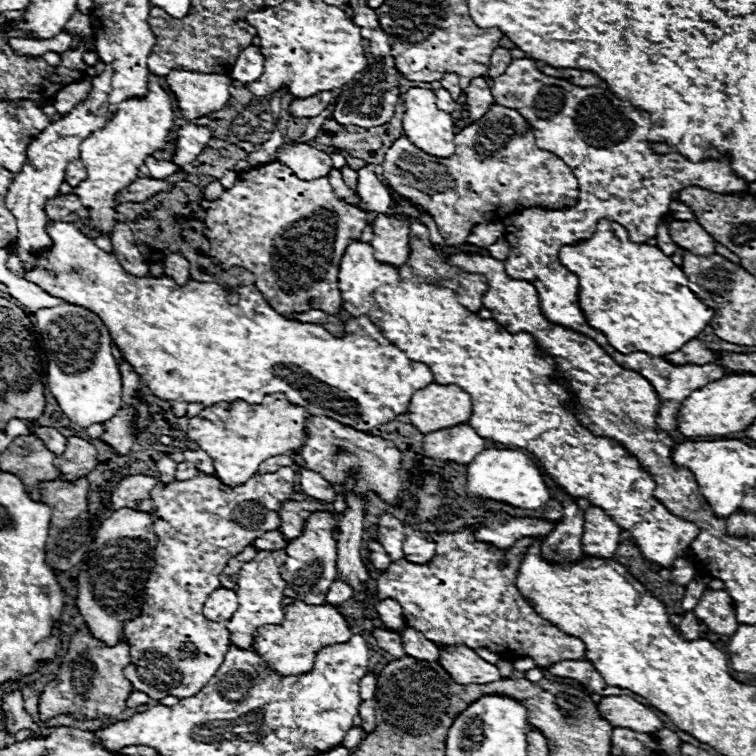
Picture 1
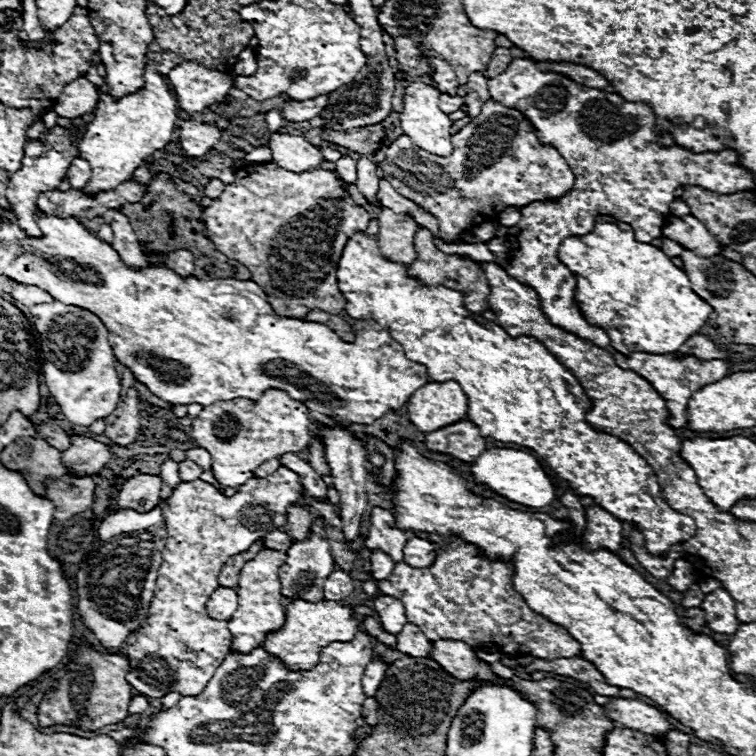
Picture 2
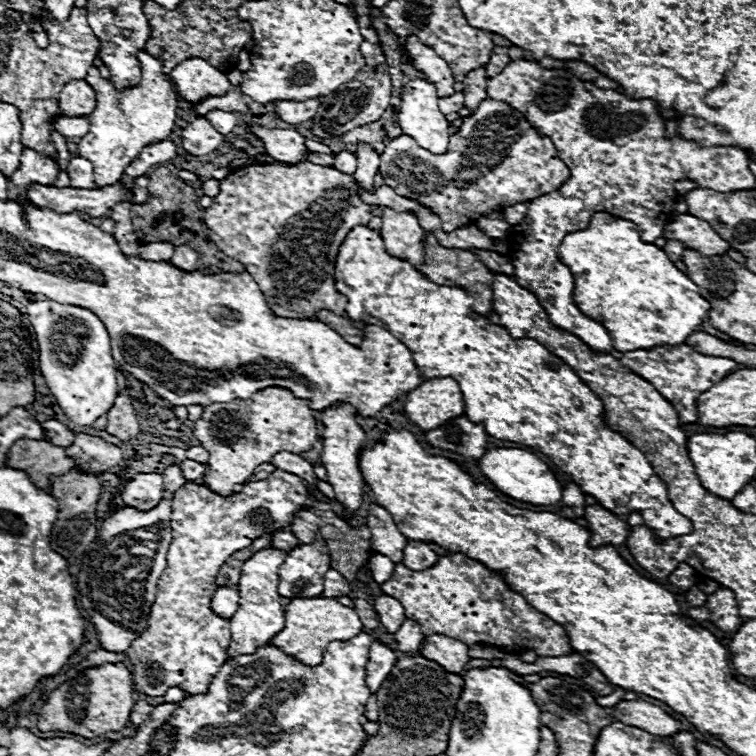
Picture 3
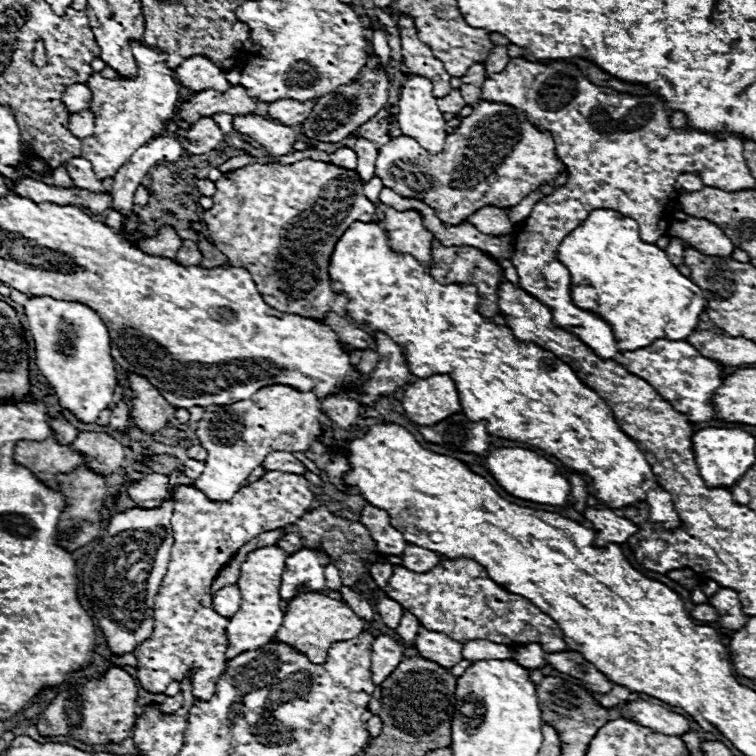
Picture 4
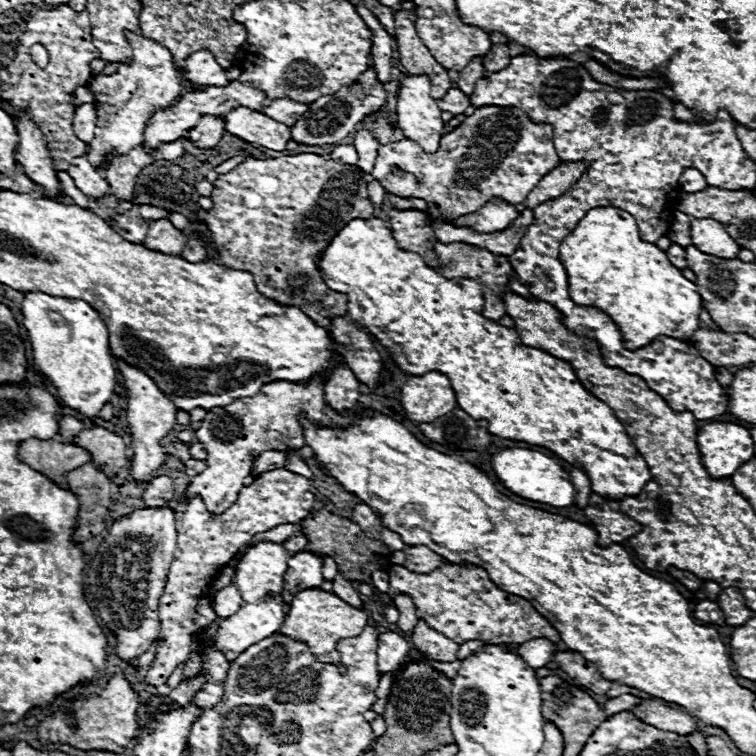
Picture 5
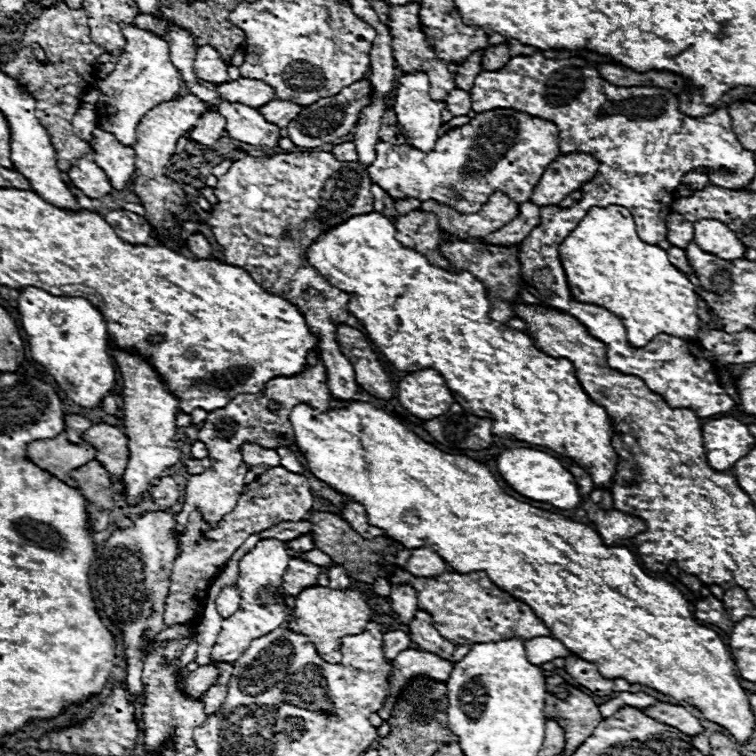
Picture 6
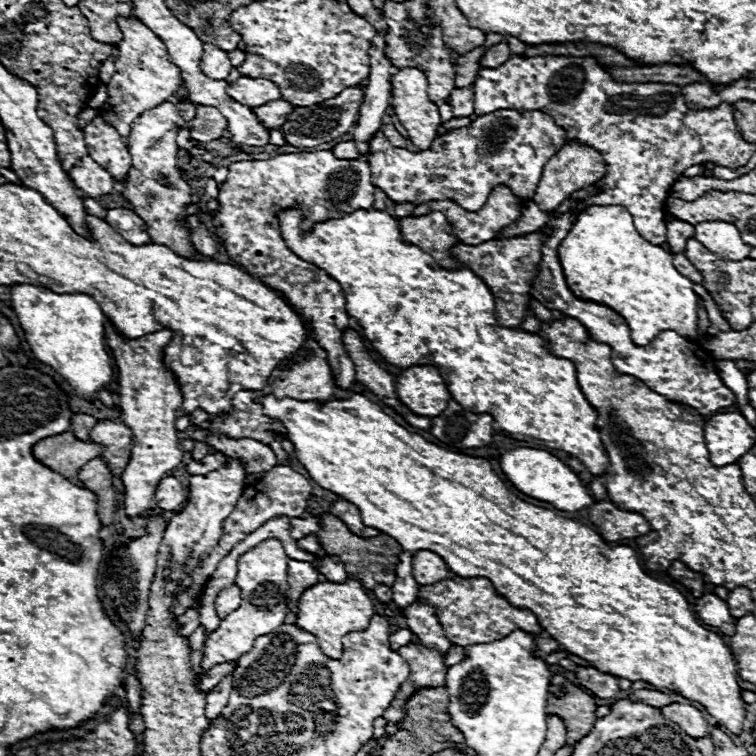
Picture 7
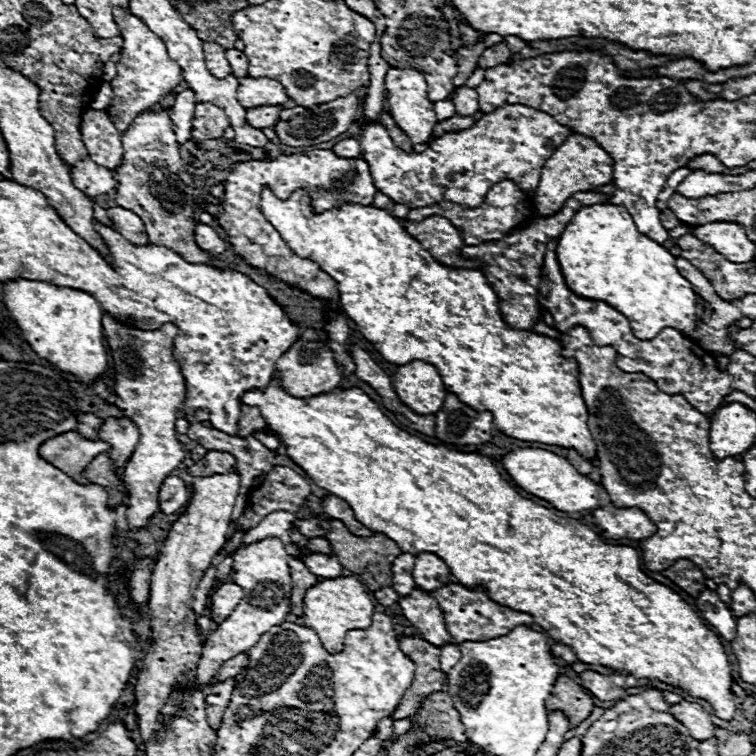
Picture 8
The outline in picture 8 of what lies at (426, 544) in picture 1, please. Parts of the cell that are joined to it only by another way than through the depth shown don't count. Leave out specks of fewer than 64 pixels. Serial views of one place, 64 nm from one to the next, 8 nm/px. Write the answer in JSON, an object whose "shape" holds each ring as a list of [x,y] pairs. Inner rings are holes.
{"shape":[[[422,552],[416,556],[412,576],[414,576],[416,586],[426,592],[434,592],[452,580],[450,568],[438,556],[428,554],[428,552]]]}

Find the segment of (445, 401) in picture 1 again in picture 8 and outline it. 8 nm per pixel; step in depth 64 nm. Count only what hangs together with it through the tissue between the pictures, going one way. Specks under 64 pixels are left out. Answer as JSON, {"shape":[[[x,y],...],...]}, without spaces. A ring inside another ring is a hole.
{"shape":[[[422,360],[398,366],[394,374],[394,388],[398,398],[416,414],[436,414],[448,394],[438,370]]]}

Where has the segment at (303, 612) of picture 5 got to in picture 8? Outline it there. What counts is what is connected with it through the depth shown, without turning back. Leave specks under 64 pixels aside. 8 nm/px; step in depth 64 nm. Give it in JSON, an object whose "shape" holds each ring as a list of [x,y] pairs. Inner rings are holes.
{"shape":[[[340,576],[330,580],[320,580],[308,588],[304,596],[304,624],[314,628],[328,652],[340,652],[344,644],[344,634],[356,628],[368,628],[374,614],[374,600],[360,580],[354,576]]]}

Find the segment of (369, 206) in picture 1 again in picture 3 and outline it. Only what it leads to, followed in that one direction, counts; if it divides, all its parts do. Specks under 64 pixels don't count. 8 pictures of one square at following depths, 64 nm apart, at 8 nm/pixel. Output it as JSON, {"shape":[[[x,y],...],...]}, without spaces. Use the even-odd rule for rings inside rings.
{"shape":[[[358,146],[356,150],[358,168],[356,168],[356,180],[362,188],[370,188],[374,176],[378,174],[378,154],[370,146]]]}

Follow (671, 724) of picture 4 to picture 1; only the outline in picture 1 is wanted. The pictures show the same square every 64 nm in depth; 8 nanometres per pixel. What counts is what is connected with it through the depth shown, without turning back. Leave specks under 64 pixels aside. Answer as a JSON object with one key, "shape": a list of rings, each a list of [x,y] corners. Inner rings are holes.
{"shape":[[[604,696],[598,702],[598,710],[612,726],[632,728],[642,734],[654,734],[664,728],[664,722],[652,708],[628,696]]]}

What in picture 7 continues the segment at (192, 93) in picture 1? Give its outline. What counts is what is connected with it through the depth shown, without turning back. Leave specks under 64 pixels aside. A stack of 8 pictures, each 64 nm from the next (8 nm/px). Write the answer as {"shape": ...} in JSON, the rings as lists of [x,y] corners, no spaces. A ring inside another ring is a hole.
{"shape":[[[204,44],[204,54],[202,54],[202,72],[214,80],[224,80],[228,72],[232,70],[232,64],[228,60],[228,54],[222,52],[214,44]]]}

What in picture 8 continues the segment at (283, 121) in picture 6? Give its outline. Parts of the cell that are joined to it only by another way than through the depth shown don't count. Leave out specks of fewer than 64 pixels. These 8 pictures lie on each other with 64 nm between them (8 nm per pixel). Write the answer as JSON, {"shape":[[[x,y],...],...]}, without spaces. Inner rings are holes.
{"shape":[[[262,106],[262,108],[252,108],[246,112],[246,124],[254,128],[268,128],[278,122],[278,112],[282,106]]]}

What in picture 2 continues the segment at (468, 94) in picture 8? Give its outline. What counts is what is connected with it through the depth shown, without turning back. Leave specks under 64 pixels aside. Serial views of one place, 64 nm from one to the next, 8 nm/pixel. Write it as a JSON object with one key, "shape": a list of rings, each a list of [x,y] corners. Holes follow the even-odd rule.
{"shape":[[[440,94],[440,108],[442,112],[450,114],[450,112],[456,112],[464,106],[462,102],[462,96],[450,96],[450,94]]]}

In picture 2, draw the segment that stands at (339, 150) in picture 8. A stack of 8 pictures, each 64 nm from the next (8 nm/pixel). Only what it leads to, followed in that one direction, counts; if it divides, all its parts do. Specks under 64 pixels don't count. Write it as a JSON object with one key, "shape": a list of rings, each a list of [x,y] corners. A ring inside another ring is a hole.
{"shape":[[[342,156],[338,162],[336,162],[336,172],[350,184],[354,184],[356,180],[356,162],[350,158],[350,156]]]}

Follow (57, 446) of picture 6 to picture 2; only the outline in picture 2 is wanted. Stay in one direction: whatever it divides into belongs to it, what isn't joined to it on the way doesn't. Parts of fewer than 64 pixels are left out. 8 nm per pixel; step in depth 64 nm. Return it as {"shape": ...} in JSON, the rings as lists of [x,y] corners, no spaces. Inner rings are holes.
{"shape":[[[24,438],[14,440],[2,452],[2,464],[8,470],[22,472],[30,482],[34,474],[46,478],[62,478],[68,468],[62,464],[62,452],[52,448],[44,438]]]}

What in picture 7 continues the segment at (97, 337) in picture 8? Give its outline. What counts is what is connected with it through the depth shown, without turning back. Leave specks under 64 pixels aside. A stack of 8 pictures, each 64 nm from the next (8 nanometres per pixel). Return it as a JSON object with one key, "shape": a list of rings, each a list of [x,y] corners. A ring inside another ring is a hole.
{"shape":[[[16,284],[10,286],[10,308],[26,334],[32,354],[52,366],[80,396],[92,398],[112,380],[104,336],[106,316],[92,296],[56,294],[36,284]]]}

